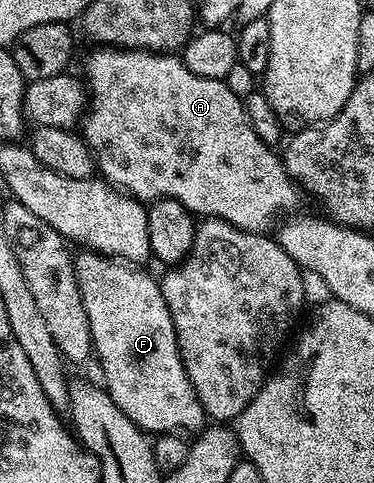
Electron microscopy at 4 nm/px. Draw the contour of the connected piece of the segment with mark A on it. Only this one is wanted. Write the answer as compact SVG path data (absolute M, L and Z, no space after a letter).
M94 48L94 51L86 58L84 85L88 91L88 105L82 116L80 133L90 151L94 153L97 173L115 190L121 190L122 193L137 198L143 204L151 204L161 198L171 198L179 201L194 216L219 218L236 228L247 230L253 234L266 234L273 231L283 216L293 215L297 211L294 209L298 206L298 194L300 195L298 183L293 182L288 176L286 165L282 163L281 157L271 147L266 146L264 140L260 140L260 136L256 136L256 132L252 132L252 124L246 115L243 99L237 98L232 92L232 88L226 86L225 81L208 80L204 76L196 76L196 72L188 72L181 57L170 52Z

